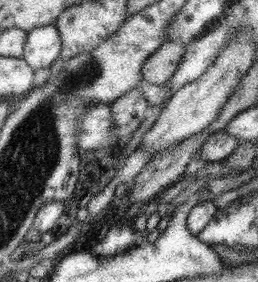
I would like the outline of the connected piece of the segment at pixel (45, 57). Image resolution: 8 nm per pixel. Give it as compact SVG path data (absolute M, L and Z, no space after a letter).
M55 23L27 31L23 58L32 70L51 66L60 57L62 39Z

